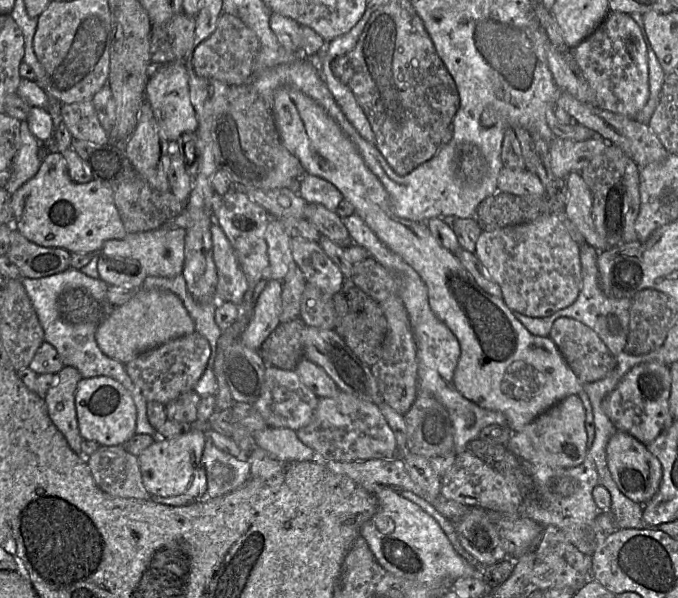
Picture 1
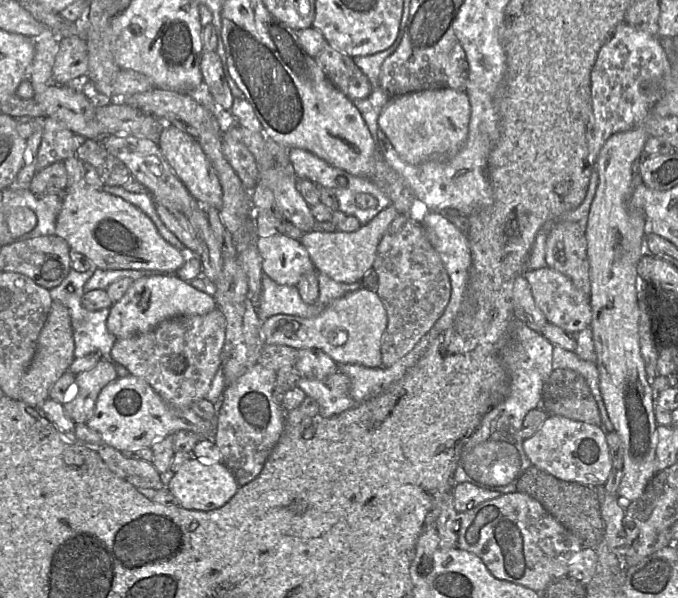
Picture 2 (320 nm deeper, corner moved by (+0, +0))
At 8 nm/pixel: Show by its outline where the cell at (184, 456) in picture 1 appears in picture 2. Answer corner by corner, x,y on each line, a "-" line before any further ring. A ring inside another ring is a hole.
191,457
174,473
167,485
167,489
178,499
181,507
210,511
225,505
235,495
239,486
235,477
223,462
204,462

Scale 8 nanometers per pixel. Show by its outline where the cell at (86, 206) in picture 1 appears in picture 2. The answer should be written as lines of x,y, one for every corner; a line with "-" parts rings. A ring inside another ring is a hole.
76,155
63,162
68,182
62,196
61,211
56,218
55,235
65,240
71,249
85,255
94,267
104,270
134,269
173,273
185,263
182,253
160,235
153,221
143,211
118,196
89,186
83,179
80,159

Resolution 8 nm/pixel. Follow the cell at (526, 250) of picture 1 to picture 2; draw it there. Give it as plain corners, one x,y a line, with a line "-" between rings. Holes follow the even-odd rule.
548,266
528,269
523,276
530,286
536,305
549,323
570,334
576,334
590,325
592,319
590,297
579,290
567,276

